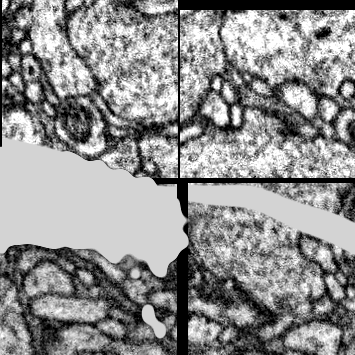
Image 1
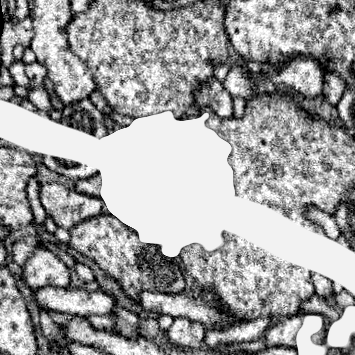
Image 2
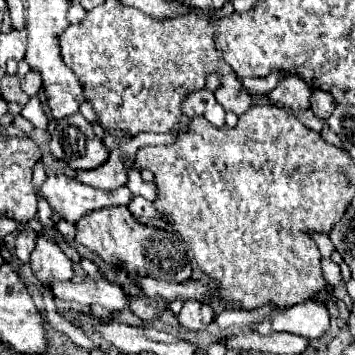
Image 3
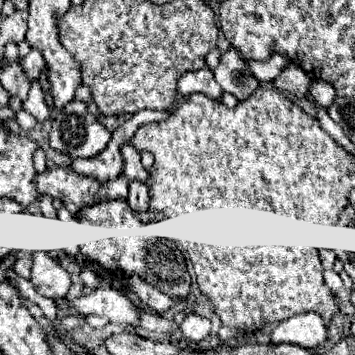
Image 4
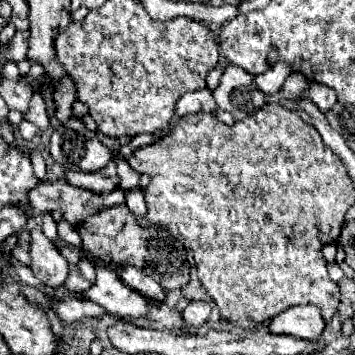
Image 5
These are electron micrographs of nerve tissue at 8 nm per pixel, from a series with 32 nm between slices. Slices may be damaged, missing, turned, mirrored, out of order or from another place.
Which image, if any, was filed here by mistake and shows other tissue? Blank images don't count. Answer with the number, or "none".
none

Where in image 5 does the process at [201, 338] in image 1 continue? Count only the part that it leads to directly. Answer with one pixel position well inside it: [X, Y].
[196, 315]

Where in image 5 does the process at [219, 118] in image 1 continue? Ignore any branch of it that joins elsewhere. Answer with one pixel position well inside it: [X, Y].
[203, 101]

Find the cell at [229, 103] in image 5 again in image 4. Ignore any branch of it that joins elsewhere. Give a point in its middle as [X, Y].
[234, 78]

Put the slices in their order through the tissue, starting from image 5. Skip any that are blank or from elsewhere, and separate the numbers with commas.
5, 4, 3, 2, 1

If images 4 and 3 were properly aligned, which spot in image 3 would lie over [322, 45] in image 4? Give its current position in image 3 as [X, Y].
[322, 49]

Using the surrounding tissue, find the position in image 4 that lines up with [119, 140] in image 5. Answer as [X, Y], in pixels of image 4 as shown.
[119, 119]

